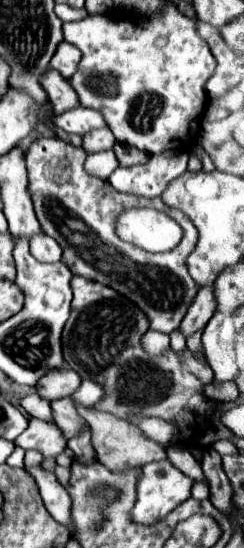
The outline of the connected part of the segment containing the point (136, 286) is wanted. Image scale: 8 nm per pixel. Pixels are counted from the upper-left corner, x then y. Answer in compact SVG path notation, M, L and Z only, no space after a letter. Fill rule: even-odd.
M46 137L32 143L26 153L26 167L30 179L30 193L34 201L34 211L40 221L44 233L54 237L62 247L62 263L72 269L72 275L82 275L86 279L98 281L102 285L112 287L122 293L130 301L134 301L150 319L150 329L170 333L180 327L180 321L198 293L198 285L192 281L186 269L186 257L194 249L196 229L192 221L180 213L164 205L158 197L144 199L126 193L118 193L104 179L92 177L84 171L86 151L74 147L58 137ZM124 207L152 207L166 213L174 219L182 229L184 237L168 253L148 253L132 243L122 241L116 235L116 219L124 211Z

